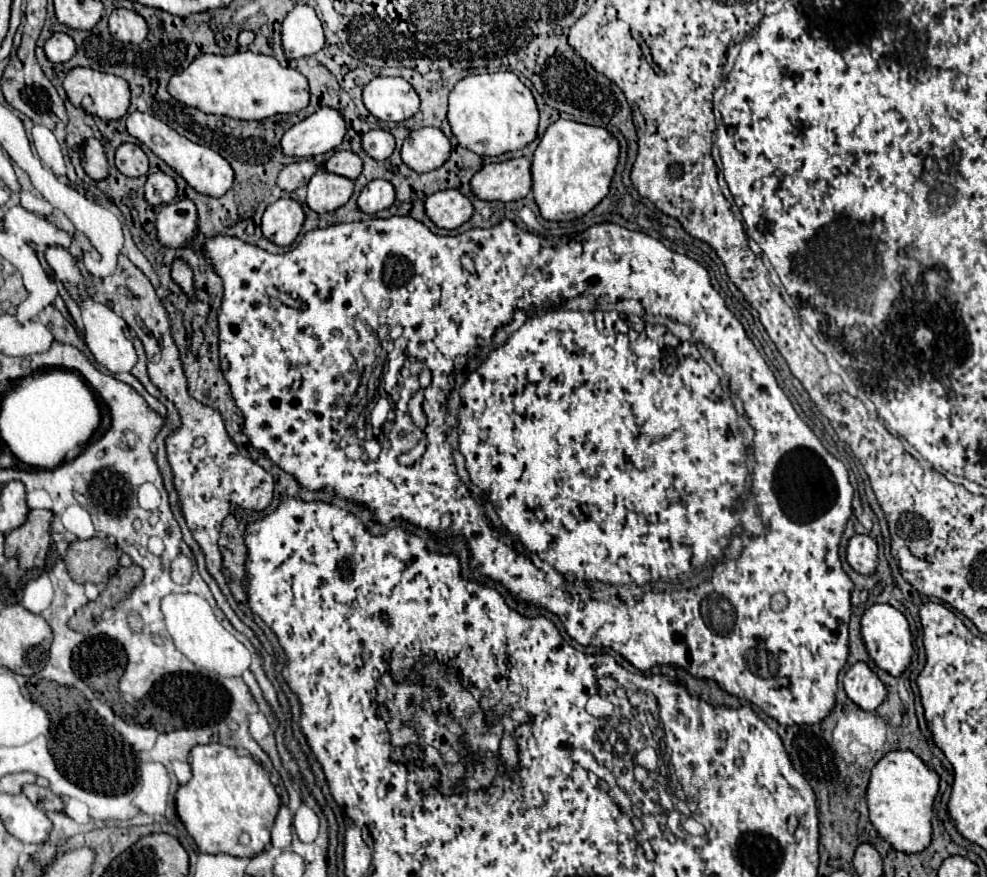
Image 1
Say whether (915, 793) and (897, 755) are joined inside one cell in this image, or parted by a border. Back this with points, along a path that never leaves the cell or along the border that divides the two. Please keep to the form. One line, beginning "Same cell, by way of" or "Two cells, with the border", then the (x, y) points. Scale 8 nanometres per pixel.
Same cell, by way of (904, 775)

